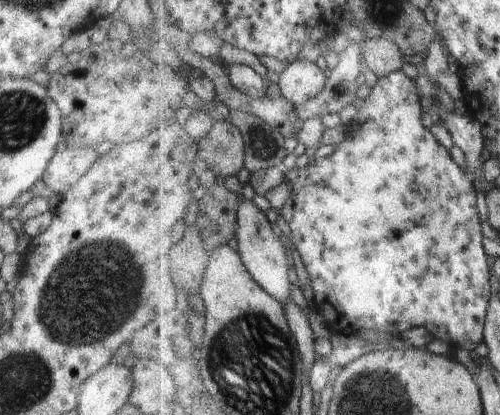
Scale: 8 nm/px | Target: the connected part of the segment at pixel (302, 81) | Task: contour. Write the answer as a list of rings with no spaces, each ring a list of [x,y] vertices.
[[[296,60],[280,74],[279,85],[283,96],[294,106],[304,105],[325,91],[329,78],[316,62]]]

